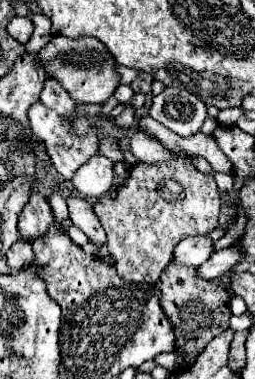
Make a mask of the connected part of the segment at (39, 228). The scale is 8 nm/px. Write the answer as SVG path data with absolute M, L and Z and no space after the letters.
M33 191L27 207L19 215L21 239L25 239L25 241L39 239L41 235L45 235L45 231L49 229L51 223L53 223L53 213L51 213L49 201Z

